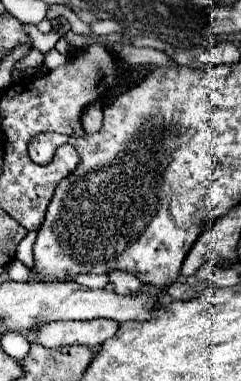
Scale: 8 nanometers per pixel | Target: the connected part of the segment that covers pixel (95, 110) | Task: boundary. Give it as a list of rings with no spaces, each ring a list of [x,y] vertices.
[[[100,100],[88,104],[88,108],[82,114],[82,126],[84,126],[86,134],[94,134],[100,130],[100,126],[102,126],[102,102]]]

